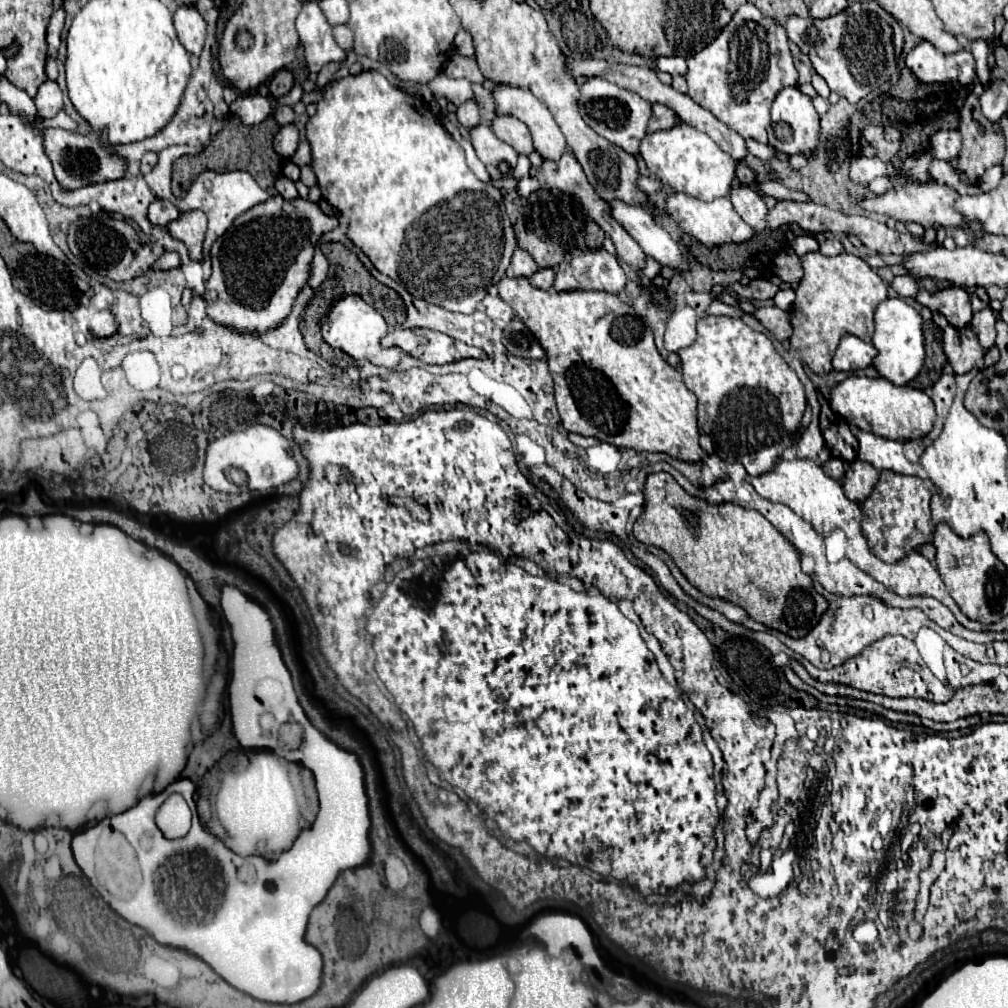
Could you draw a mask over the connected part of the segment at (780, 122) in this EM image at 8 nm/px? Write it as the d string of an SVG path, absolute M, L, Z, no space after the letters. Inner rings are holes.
M797 86L793 88L785 88L781 90L781 94L777 94L773 106L771 106L771 124L775 130L777 140L769 140L769 144L783 154L803 154L807 158L813 158L817 146L819 146L819 114L811 102L811 98L807 94L803 94Z

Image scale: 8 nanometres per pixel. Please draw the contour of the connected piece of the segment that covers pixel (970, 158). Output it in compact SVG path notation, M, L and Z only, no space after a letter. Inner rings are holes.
M971 94L961 110L961 136L963 146L959 150L957 172L965 184L977 184L979 176L1003 160L1005 138L991 130L991 122L981 114L979 100Z

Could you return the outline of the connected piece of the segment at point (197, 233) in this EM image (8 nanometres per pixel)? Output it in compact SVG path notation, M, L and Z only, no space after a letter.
M201 210L181 212L177 220L167 224L167 230L169 230L169 234L173 238L181 240L187 246L189 256L193 260L201 260L203 258L201 244L203 244L205 232L207 232L207 218L205 218L205 214Z

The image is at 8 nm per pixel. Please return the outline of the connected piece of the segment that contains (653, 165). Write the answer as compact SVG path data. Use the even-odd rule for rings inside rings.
M679 120L669 130L647 134L641 140L641 156L647 168L675 192L683 192L699 200L713 200L731 192L731 180L735 178L735 160L727 152L723 152L705 132L685 124L683 120Z

